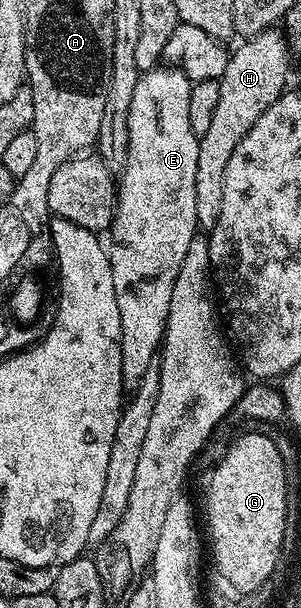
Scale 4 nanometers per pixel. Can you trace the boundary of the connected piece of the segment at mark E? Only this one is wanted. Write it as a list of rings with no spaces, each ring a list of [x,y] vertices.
[[[167,64],[154,70],[145,70],[139,75],[139,82],[131,97],[129,114],[129,150],[128,163],[125,164],[122,175],[118,180],[118,193],[116,196],[116,216],[112,219],[110,235],[116,241],[116,247],[111,247],[112,275],[114,276],[114,292],[118,300],[118,316],[120,317],[120,351],[122,352],[122,376],[124,385],[135,388],[140,378],[146,376],[146,368],[150,368],[157,361],[158,351],[164,341],[164,329],[168,323],[170,300],[174,296],[174,280],[178,280],[178,272],[182,268],[182,260],[186,260],[186,252],[190,248],[190,240],[198,232],[196,220],[196,205],[194,204],[194,176],[198,172],[198,135],[190,128],[190,92],[192,83],[181,70]]]

